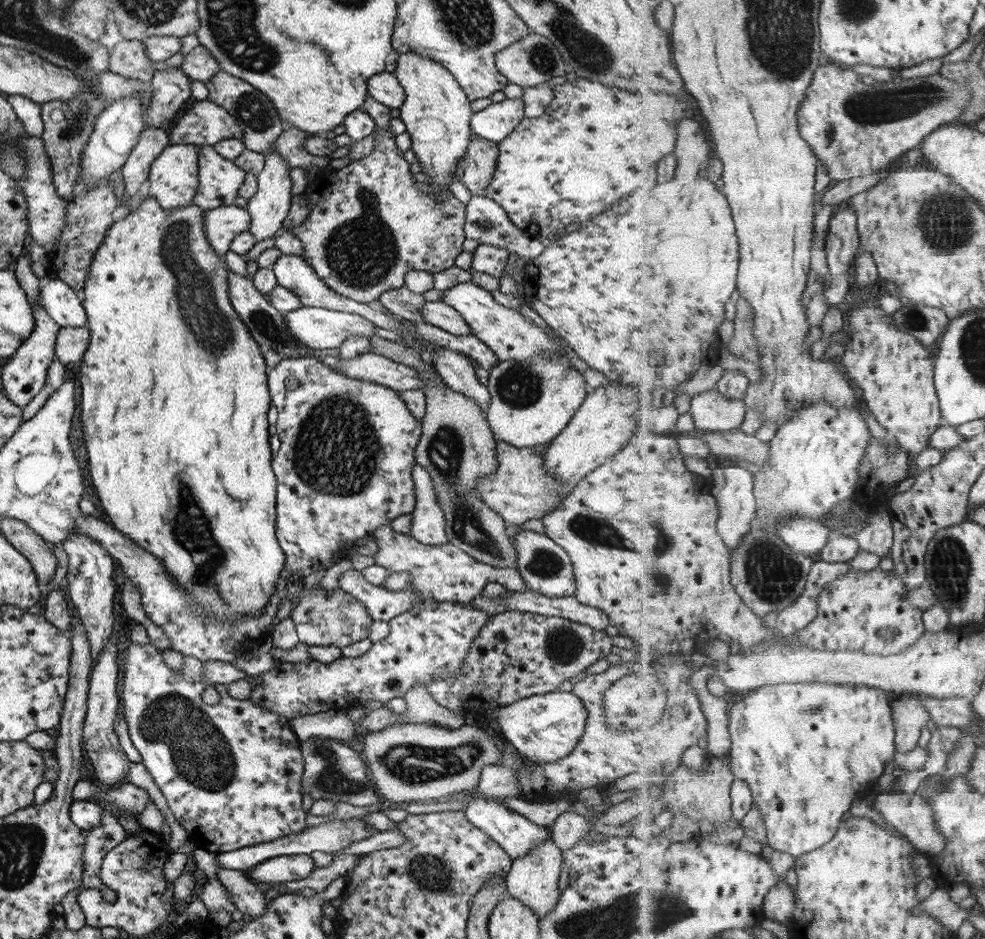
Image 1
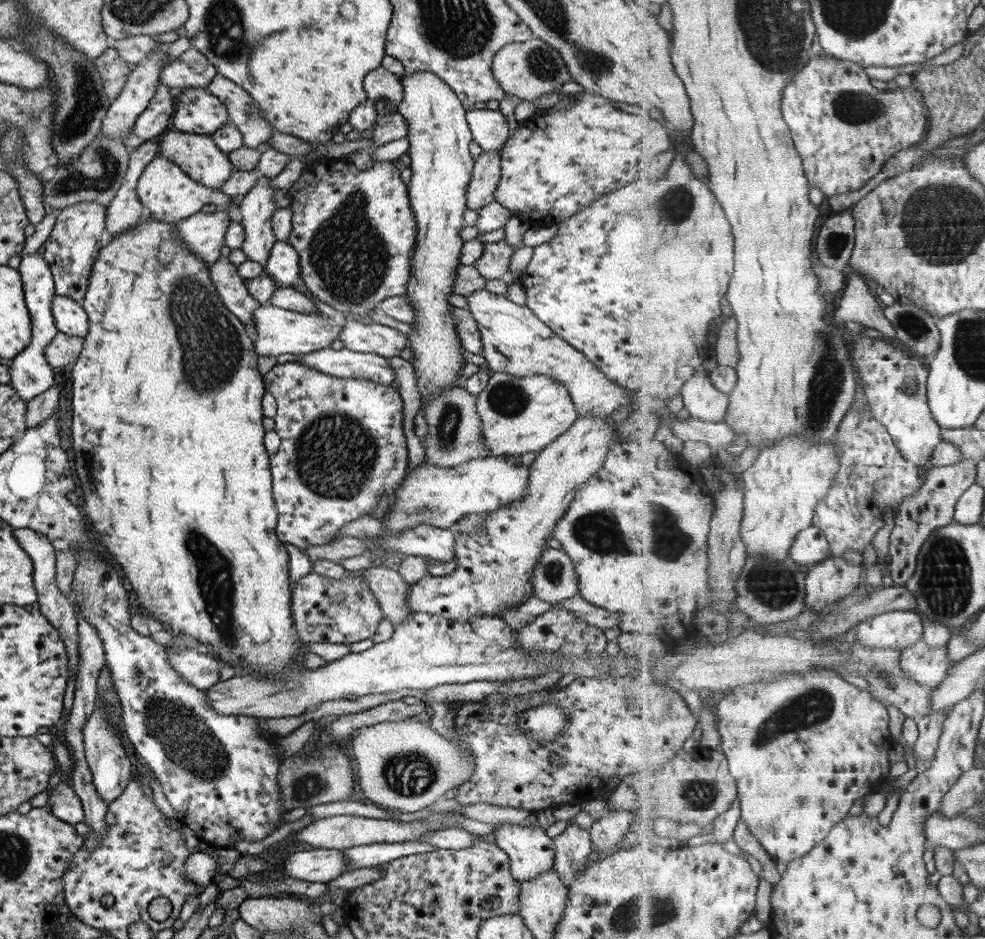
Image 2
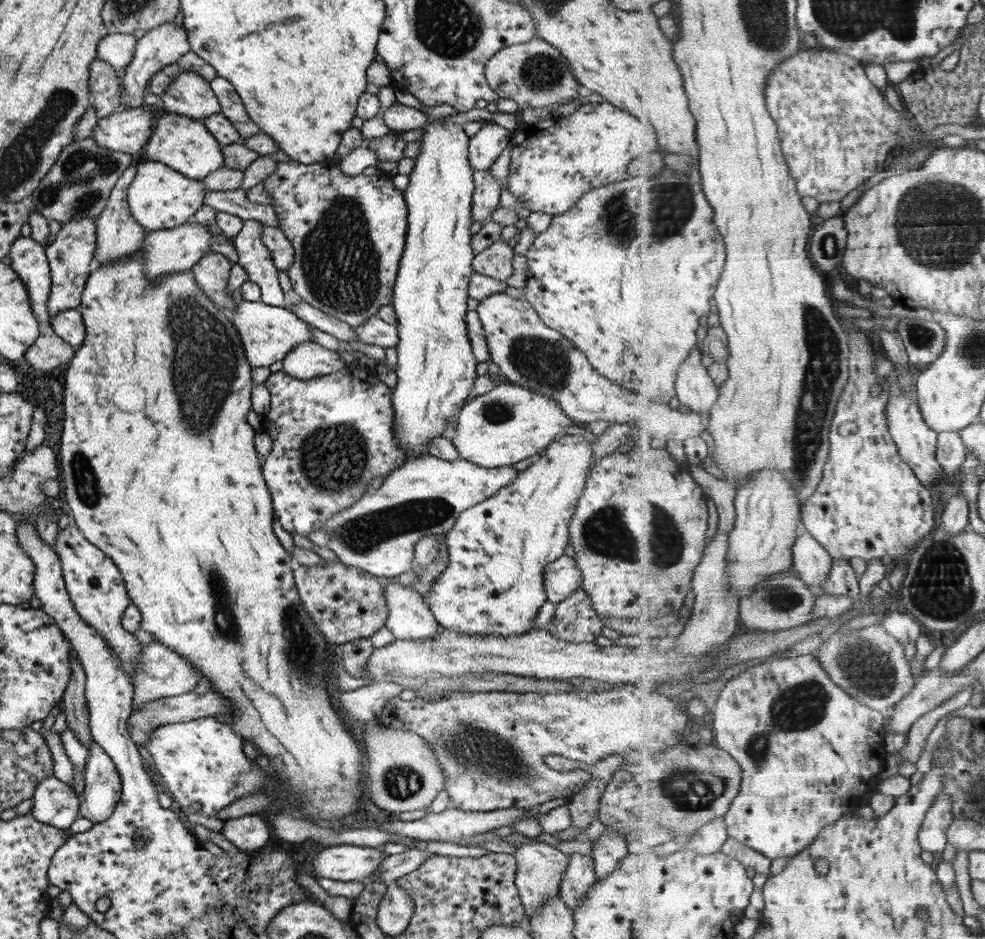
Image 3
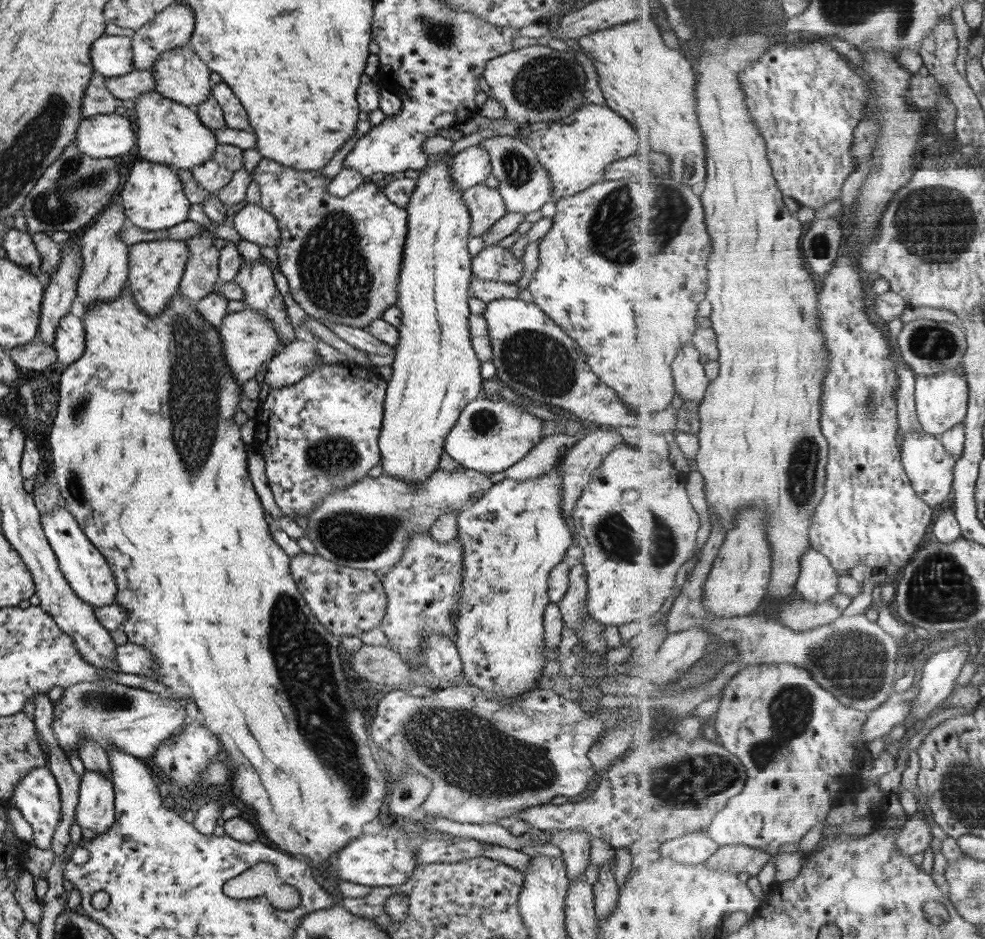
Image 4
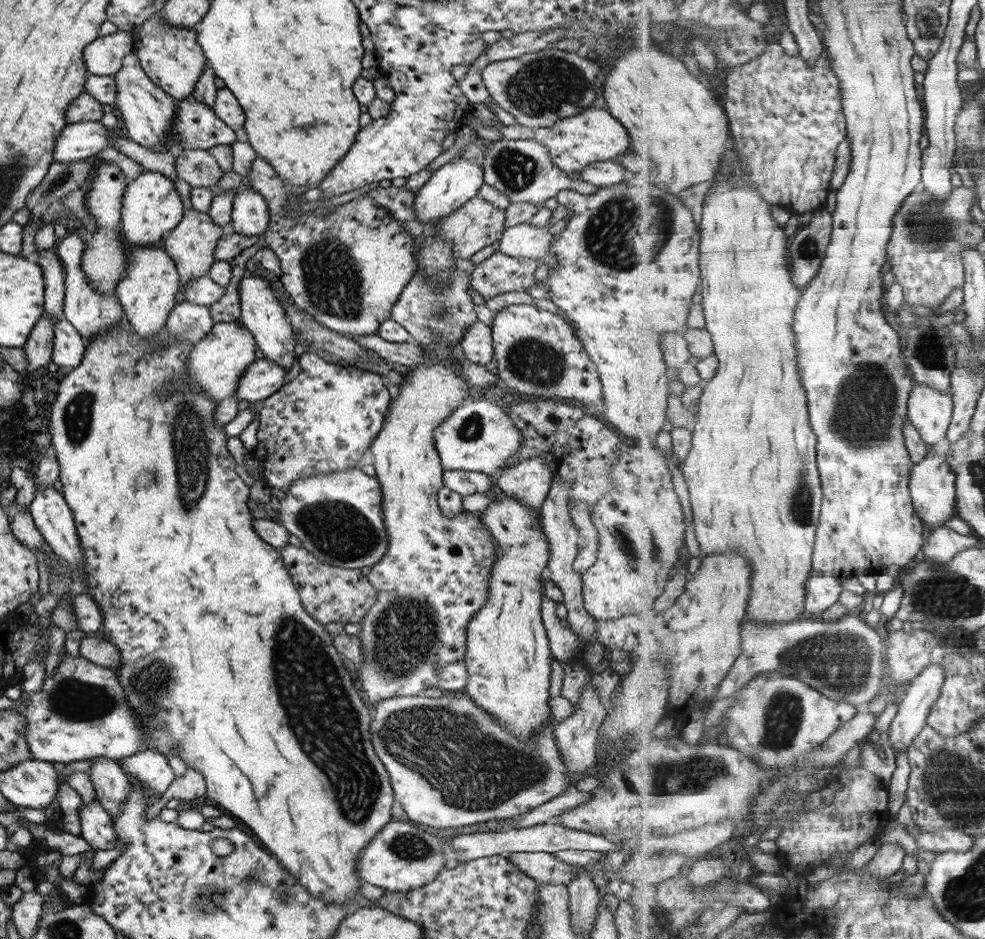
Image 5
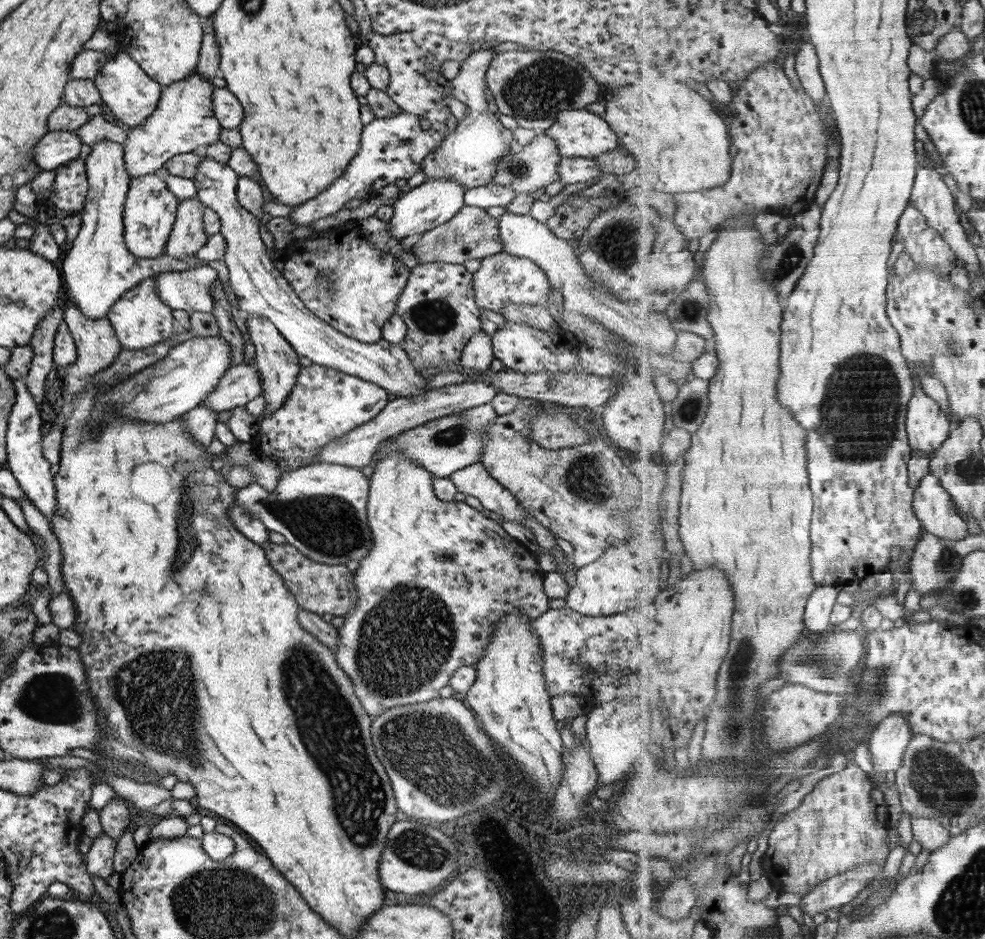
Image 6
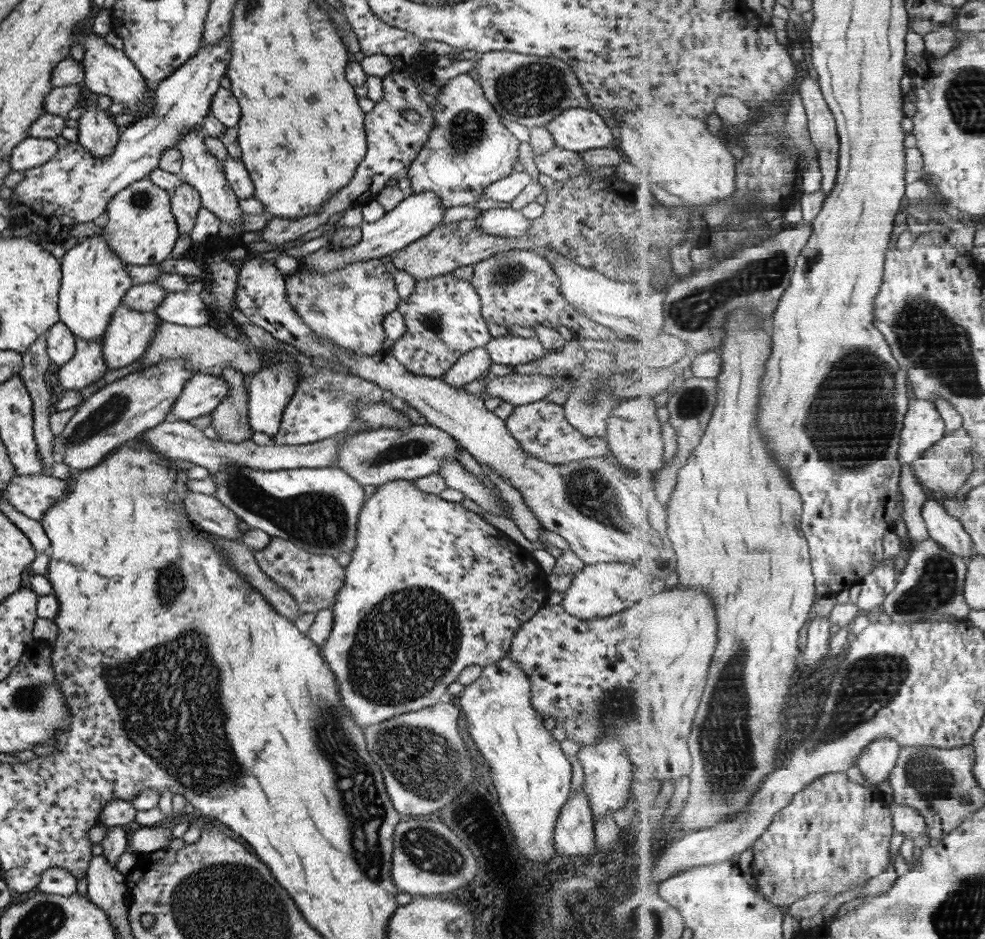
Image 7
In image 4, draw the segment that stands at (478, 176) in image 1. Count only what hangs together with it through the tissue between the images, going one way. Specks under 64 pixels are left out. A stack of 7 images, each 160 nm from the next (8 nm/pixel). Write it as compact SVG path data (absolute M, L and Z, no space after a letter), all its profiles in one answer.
M484 183L466 188L462 192L462 199L470 218L469 237L481 236L506 213L503 199L497 189L487 187Z

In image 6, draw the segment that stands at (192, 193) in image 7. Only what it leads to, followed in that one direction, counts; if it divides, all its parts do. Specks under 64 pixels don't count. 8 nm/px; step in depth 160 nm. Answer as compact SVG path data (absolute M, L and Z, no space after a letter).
M196 198L178 201L174 223L164 246L165 255L174 259L193 256L205 244L208 236L202 221L204 207Z

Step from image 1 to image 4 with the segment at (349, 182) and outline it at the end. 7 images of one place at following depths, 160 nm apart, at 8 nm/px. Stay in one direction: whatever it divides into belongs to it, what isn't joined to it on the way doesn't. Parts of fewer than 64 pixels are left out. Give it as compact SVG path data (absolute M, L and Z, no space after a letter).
M261 158L252 170L252 182L259 188L260 207L276 220L280 232L275 246L280 272L287 280L291 298L305 314L317 320L365 329L386 308L394 306L407 232L406 212L385 196L384 188L363 179L347 196L331 196L326 193L330 178L323 177L320 169L298 171L267 158Z

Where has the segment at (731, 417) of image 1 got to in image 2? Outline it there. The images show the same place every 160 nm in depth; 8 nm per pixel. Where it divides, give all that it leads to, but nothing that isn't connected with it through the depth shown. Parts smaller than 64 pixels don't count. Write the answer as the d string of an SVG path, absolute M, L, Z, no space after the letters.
M699 367L695 371L695 375L683 386L679 402L688 409L692 417L705 422L721 423L726 420L727 411L729 411L729 398L729 395L713 385L710 373L703 367Z

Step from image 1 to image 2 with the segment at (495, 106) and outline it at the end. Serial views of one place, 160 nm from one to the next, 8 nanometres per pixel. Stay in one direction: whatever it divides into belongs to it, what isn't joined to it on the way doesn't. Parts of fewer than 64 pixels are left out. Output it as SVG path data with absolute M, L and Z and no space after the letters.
M471 108L465 113L472 140L482 151L496 151L508 139L509 126L499 109Z

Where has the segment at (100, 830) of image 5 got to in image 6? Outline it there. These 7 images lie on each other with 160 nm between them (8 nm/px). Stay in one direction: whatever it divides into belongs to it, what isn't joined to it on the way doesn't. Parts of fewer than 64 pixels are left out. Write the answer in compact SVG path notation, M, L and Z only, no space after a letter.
M103 831L92 839L91 848L86 854L86 872L91 877L101 878L107 884L108 878L115 873L112 870L112 857L116 842Z

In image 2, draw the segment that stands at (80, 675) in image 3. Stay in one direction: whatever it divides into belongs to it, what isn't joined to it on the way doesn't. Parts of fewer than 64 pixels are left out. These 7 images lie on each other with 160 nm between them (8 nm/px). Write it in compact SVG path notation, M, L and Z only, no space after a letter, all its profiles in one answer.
M30 528L11 529L17 544L27 553L32 562L32 581L37 595L37 604L39 604L40 613L49 621L49 624L55 628L59 639L65 645L65 652L68 658L68 672L76 674L78 663L78 641L79 636L76 631L76 614L72 610L72 605L66 596L57 588L55 576L55 559L56 554L51 547L51 541L39 532Z

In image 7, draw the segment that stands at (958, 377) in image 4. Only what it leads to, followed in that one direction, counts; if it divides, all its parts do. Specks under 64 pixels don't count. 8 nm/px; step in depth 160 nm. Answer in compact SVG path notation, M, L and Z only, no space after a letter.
M911 398L901 435L900 463L904 465L922 459L946 435L946 422L936 404Z

